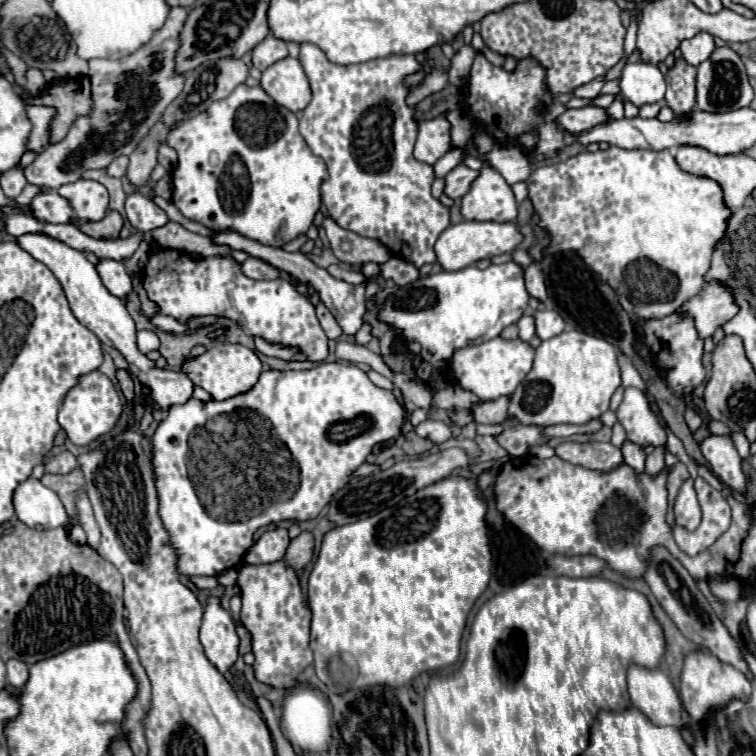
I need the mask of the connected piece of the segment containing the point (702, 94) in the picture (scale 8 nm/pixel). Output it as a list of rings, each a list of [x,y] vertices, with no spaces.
[[[716,48],[714,54],[698,66],[696,90],[698,90],[698,110],[702,112],[730,112],[732,106],[748,106],[754,98],[744,64],[740,56],[730,48]]]

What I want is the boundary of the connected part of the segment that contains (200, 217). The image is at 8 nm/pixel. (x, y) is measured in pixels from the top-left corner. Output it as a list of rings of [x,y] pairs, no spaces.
[[[242,84],[242,86],[238,86],[228,98],[212,102],[212,104],[208,106],[208,110],[200,112],[198,116],[180,120],[180,122],[168,132],[166,144],[178,152],[178,162],[176,162],[174,172],[172,172],[172,186],[174,186],[174,190],[172,190],[172,202],[174,202],[174,206],[176,206],[186,218],[190,218],[190,220],[194,220],[194,222],[200,222],[200,224],[204,224],[204,226],[210,228],[210,230],[230,228],[230,230],[234,230],[234,232],[238,232],[238,234],[242,234],[242,236],[246,236],[246,238],[258,240],[258,242],[262,242],[262,244],[268,244],[268,246],[284,246],[286,242],[290,242],[290,240],[298,238],[300,234],[306,234],[306,232],[308,232],[308,228],[312,226],[312,222],[314,222],[314,218],[316,218],[316,214],[318,214],[318,210],[320,210],[320,206],[322,206],[322,190],[320,190],[320,186],[322,186],[322,182],[328,178],[326,164],[322,162],[322,158],[318,158],[318,156],[312,154],[312,150],[310,150],[308,144],[304,142],[304,138],[300,136],[296,114],[290,112],[290,110],[286,110],[284,106],[276,104],[260,86],[250,88],[250,86]]]

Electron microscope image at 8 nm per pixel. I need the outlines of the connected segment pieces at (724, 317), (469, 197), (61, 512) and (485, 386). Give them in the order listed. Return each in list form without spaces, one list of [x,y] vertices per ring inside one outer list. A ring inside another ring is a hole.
[[[714,280],[702,288],[702,294],[694,296],[680,310],[686,310],[694,318],[698,334],[708,338],[716,332],[716,328],[722,328],[728,320],[732,320],[740,308],[732,296],[732,290]]]
[[[488,164],[480,170],[480,176],[462,198],[464,220],[492,220],[514,222],[518,216],[518,204],[510,184]]]
[[[28,478],[18,486],[14,510],[18,520],[30,528],[60,528],[70,522],[60,498],[36,478]]]
[[[498,336],[498,338],[492,338],[490,342],[456,350],[450,358],[450,370],[456,386],[476,394],[482,402],[492,402],[492,400],[498,400],[500,396],[514,394],[518,382],[522,382],[522,378],[532,370],[534,352],[536,350],[520,338],[506,340]]]

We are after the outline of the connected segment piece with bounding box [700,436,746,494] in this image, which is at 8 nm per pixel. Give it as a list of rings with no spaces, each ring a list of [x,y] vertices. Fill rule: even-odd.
[[[710,436],[700,444],[714,476],[734,492],[746,494],[746,476],[740,468],[740,456],[728,436]]]

